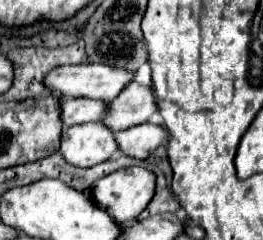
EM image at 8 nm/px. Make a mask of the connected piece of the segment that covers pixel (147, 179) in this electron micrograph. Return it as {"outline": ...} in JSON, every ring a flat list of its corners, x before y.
{"outline":[[146,168,116,170,92,186,94,202,104,208,116,224,138,218,156,190,156,176]]}

